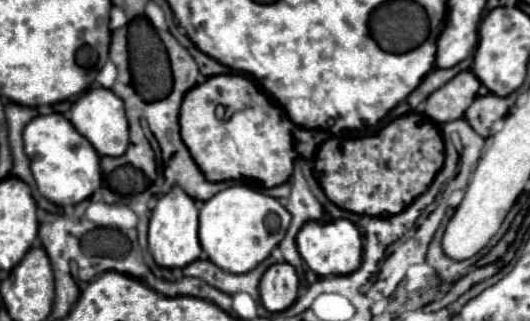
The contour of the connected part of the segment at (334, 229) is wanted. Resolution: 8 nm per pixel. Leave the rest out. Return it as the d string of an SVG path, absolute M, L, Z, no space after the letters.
M345 218L333 220L329 224L309 222L297 234L297 248L305 264L319 276L349 274L361 266L361 234L357 226Z

